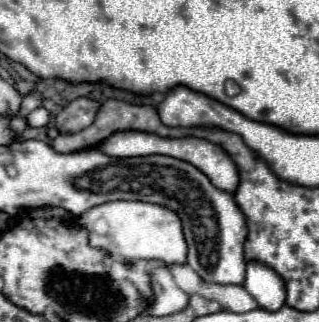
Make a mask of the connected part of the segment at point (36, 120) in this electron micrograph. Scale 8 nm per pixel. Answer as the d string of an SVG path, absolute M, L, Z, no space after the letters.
M38 107L28 115L30 127L44 127L44 125L48 125L48 121L50 121L50 113L44 107Z

